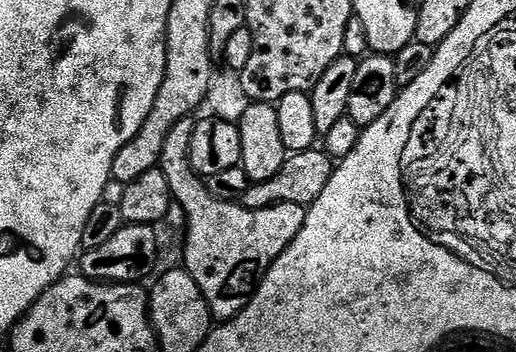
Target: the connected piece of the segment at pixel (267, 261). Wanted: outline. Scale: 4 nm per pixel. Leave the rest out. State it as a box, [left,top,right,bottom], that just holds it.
[159,117,305,320]

